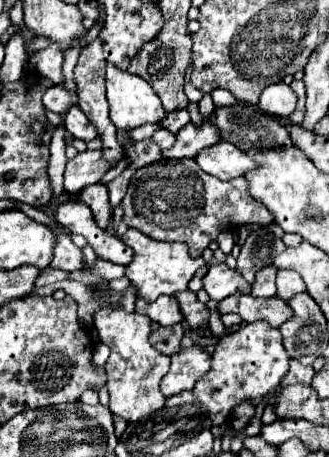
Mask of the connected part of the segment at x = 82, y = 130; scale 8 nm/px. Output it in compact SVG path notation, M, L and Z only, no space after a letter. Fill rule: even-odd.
M75 105L67 111L65 115L65 127L67 131L75 137L75 139L83 139L83 141L91 141L97 137L95 127L91 127L91 121L87 119L87 115L83 115L83 111Z

